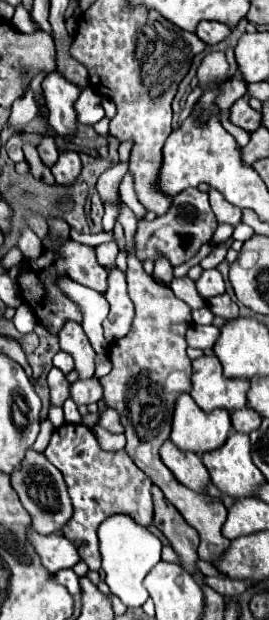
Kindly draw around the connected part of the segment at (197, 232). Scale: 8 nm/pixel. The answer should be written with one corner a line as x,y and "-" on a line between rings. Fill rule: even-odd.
189,188
185,192
179,192
173,198
173,204
165,216
155,218
153,222
139,220
137,236
135,236
135,252
139,260
145,260
145,258
155,260
155,254
161,252
171,260
173,266
179,266
189,258
193,258
203,244
211,242
211,236
215,230
217,230
217,220
209,206
207,194
197,188

